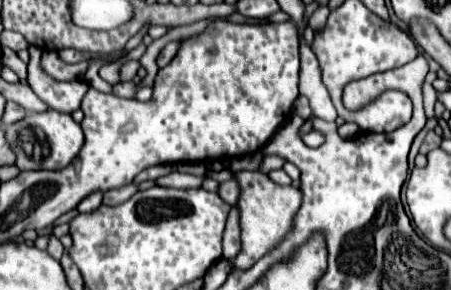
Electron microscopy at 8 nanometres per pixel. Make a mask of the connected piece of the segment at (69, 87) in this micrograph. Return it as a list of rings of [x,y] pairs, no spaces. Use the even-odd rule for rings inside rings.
[[[34,45],[28,47],[30,51],[30,63],[28,63],[28,85],[32,91],[50,105],[50,109],[56,109],[60,113],[72,113],[80,107],[82,97],[90,89],[90,85],[84,79],[72,79],[72,81],[58,81],[50,77],[42,65],[40,55],[42,51]]]

